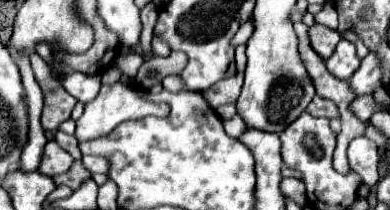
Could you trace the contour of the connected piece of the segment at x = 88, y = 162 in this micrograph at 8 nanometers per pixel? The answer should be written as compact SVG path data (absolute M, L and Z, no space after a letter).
M82 156L82 164L86 166L86 170L90 174L96 174L96 172L102 172L106 174L108 172L108 162L100 156Z

